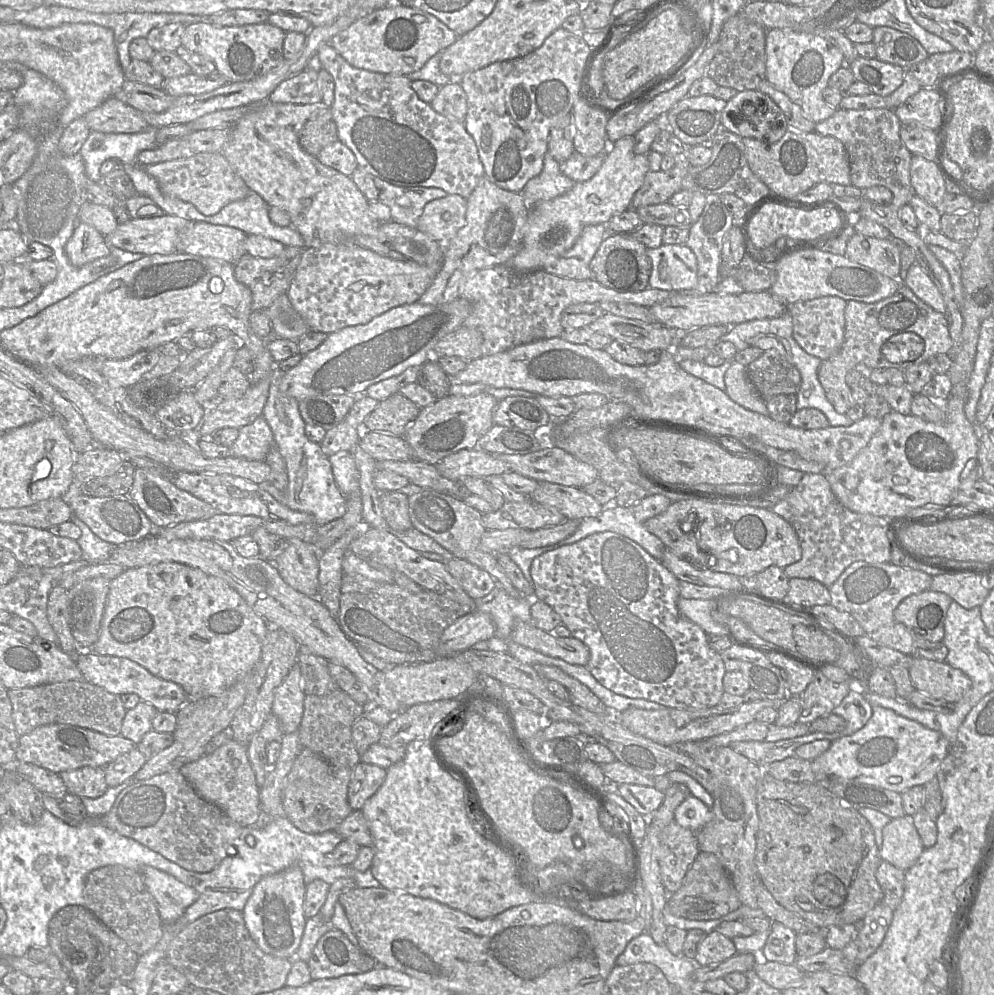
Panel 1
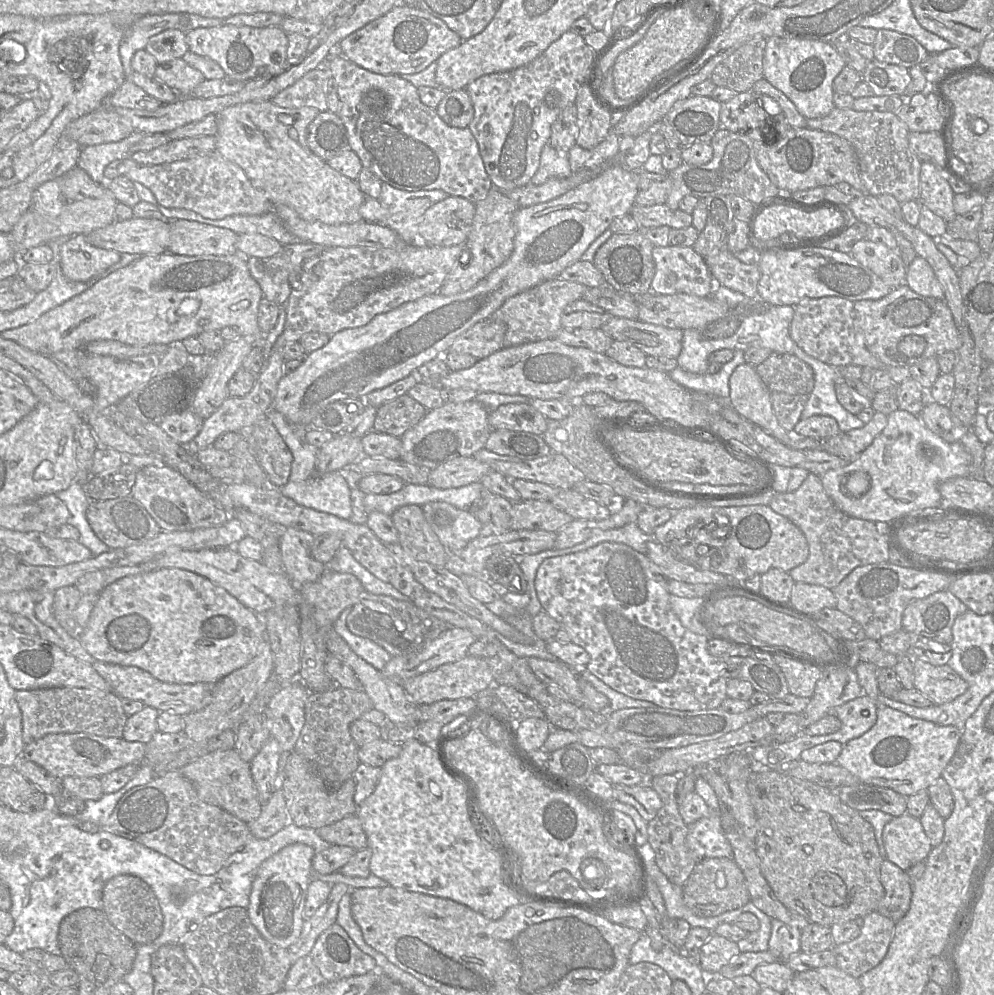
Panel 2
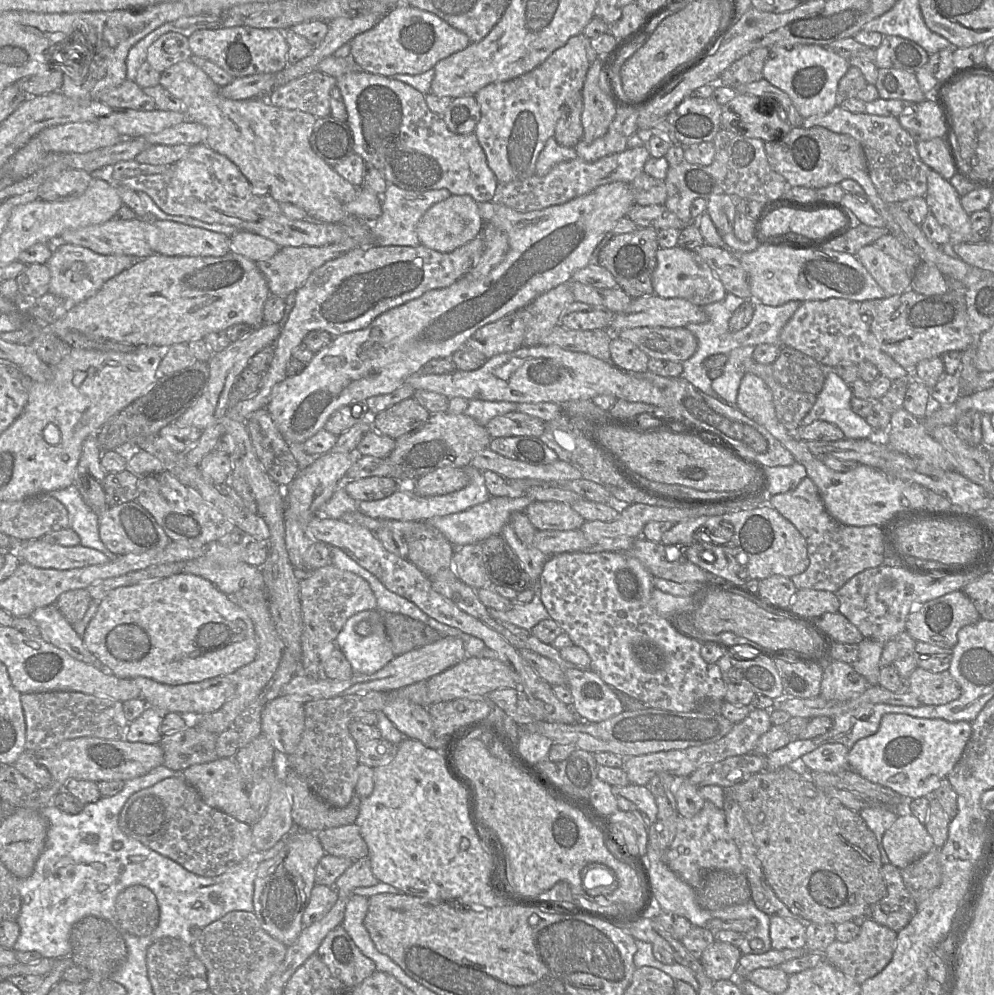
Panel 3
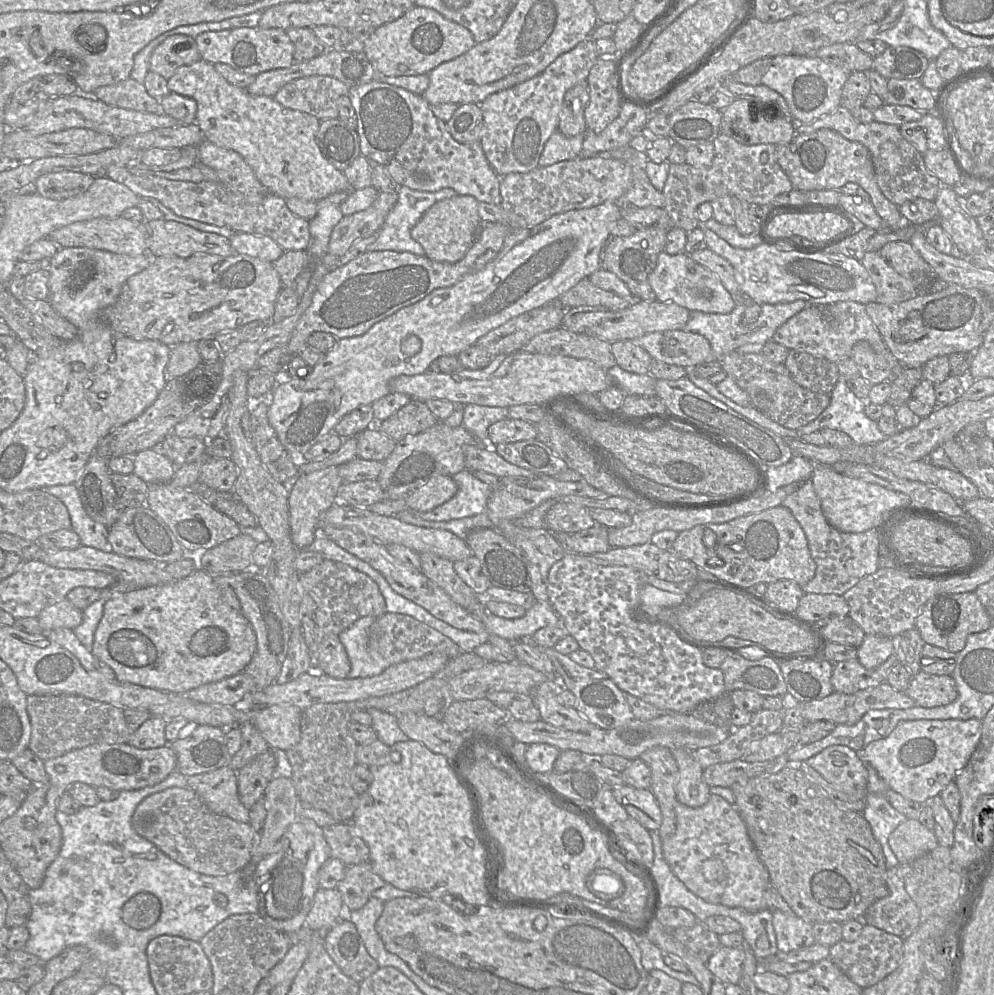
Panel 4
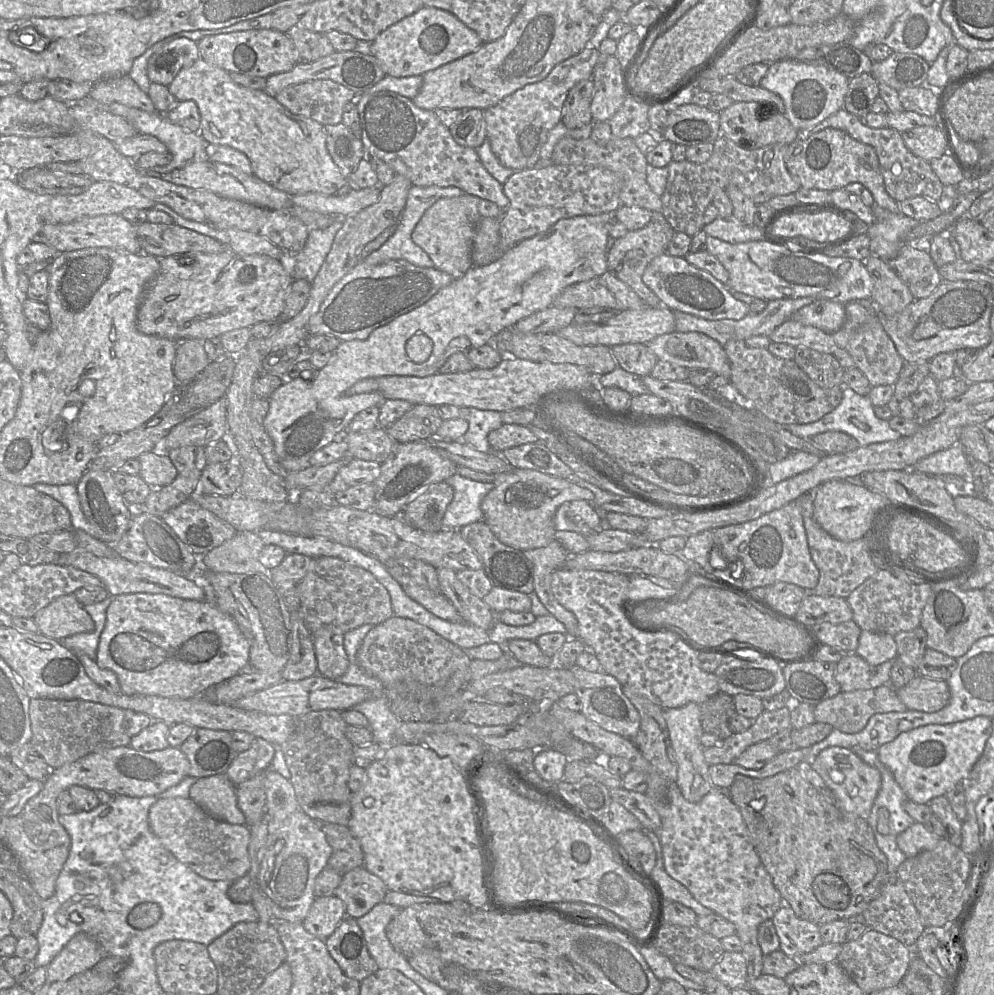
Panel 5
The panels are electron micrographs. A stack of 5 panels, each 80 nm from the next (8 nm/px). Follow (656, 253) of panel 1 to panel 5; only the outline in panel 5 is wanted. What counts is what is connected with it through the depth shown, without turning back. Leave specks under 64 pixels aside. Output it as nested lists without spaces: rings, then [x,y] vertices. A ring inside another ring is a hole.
[[[667,252],[656,256],[646,267],[642,279],[662,305],[672,311],[688,313],[705,320],[740,320],[750,312],[749,306],[736,300],[727,286],[709,272],[690,264],[683,256],[672,256]]]

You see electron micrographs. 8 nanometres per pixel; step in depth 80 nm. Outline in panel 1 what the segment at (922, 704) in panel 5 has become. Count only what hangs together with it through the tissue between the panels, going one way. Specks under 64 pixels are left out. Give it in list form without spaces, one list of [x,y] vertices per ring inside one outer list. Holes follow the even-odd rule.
[[[914,657],[909,673],[915,690],[949,703],[957,703],[972,687],[971,679],[946,661]]]

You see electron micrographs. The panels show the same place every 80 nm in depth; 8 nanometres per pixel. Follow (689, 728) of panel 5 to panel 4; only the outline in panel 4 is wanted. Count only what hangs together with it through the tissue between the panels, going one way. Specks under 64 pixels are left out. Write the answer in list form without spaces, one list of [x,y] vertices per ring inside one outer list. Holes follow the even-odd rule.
[[[673,749],[672,755],[678,766],[675,785],[678,802],[692,808],[703,806],[710,797],[710,786],[703,780],[702,766],[692,757],[692,751]]]

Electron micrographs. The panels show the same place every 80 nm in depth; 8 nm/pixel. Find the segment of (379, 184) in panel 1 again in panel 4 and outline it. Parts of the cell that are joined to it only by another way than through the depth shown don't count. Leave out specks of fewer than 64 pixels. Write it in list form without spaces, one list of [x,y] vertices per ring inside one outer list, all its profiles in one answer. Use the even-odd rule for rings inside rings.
[[[396,186],[398,200],[395,206],[387,215],[381,229],[377,232],[376,240],[368,246],[367,251],[396,251],[410,252],[418,256],[424,256],[425,251],[422,246],[411,237],[411,230],[421,219],[423,214],[436,202],[451,198],[457,193],[451,188],[442,188],[434,192],[413,190],[405,186]]]

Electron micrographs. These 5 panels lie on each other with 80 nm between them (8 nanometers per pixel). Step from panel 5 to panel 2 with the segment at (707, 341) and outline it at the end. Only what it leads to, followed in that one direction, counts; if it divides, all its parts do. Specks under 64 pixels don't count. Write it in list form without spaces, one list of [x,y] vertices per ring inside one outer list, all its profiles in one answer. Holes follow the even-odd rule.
[[[613,316],[601,330],[613,340],[636,346],[646,356],[677,359],[682,350],[683,330],[681,329]]]

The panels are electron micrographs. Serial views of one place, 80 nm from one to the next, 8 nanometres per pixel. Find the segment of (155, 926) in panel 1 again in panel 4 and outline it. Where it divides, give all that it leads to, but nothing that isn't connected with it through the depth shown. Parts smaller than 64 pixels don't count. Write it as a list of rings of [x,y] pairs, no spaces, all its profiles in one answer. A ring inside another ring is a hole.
[[[140,892],[122,907],[121,918],[132,929],[145,930],[158,919],[158,899],[151,893]]]

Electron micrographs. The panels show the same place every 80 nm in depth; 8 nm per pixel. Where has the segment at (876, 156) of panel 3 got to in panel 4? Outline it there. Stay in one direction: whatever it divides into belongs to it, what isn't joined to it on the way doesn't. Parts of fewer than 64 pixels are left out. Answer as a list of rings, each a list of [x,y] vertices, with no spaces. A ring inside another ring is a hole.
[[[842,106],[811,123],[799,123],[792,120],[792,124],[795,134],[811,133],[821,128],[828,128],[840,133],[848,140],[863,144],[871,154],[879,188],[885,197],[897,206],[916,198],[934,201],[942,186],[939,179],[926,167],[922,154],[902,136],[900,128],[896,125],[875,120],[870,123],[860,123],[848,109]]]

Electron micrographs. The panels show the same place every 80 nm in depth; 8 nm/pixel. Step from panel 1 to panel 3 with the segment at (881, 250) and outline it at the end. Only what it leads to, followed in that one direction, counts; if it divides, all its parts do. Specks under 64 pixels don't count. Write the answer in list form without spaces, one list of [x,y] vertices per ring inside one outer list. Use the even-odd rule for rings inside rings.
[[[875,245],[862,247],[855,257],[884,290],[887,297],[902,294],[911,289],[912,273]]]

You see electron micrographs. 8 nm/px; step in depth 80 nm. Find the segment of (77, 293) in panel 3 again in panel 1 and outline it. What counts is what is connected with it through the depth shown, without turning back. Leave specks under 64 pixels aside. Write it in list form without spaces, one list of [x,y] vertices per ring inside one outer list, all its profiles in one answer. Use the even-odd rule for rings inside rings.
[[[78,222],[65,245],[65,253],[73,266],[81,267],[108,256],[110,249],[105,237],[93,226]]]

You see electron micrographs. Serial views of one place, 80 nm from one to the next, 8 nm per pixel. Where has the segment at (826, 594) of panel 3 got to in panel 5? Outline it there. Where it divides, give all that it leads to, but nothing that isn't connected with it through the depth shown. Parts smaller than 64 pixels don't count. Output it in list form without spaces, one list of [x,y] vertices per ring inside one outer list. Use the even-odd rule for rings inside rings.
[[[807,595],[795,616],[801,624],[813,629],[814,625],[824,622],[841,624],[850,621],[853,612],[845,598]]]

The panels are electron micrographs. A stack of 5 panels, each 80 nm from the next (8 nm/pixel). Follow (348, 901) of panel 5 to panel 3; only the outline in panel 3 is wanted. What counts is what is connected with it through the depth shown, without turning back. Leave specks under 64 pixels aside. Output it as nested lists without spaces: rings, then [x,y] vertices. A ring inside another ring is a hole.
[[[367,856],[354,861],[333,887],[336,889],[338,897],[348,899],[354,894],[356,888],[374,886],[378,882],[379,880],[372,873],[370,858]]]

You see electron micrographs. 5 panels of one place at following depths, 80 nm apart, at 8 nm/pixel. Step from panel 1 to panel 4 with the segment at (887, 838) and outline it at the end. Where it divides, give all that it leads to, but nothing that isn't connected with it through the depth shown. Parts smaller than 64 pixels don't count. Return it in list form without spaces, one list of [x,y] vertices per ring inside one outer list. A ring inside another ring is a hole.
[[[909,818],[889,835],[888,843],[900,864],[908,864],[939,845],[933,830]]]

